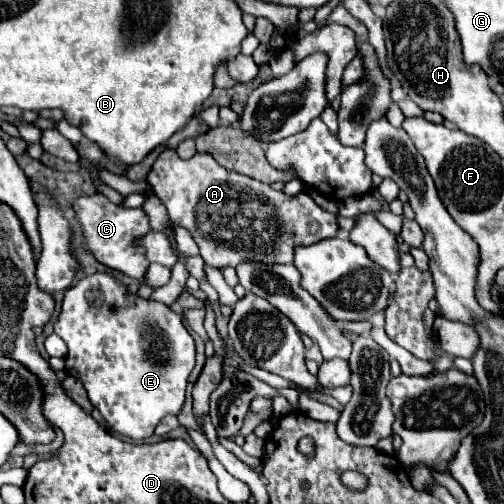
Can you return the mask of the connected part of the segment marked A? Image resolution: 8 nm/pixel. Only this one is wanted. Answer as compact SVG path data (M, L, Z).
M174 149L162 151L148 173L148 187L168 209L168 229L188 229L200 247L200 257L214 269L238 267L244 261L292 263L296 233L290 219L306 201L316 207L308 193L288 197L262 181L220 167L210 153L196 153L184 161Z

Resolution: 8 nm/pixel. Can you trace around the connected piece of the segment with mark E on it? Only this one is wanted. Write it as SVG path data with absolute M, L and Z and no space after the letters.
M94 273L66 289L62 311L54 323L54 333L68 345L68 353L64 357L66 373L84 383L92 407L100 411L104 421L116 433L132 439L146 439L154 435L156 425L166 415L178 415L182 411L188 375L194 369L194 339L186 331L182 317L168 305L128 295L128 289L116 277Z

